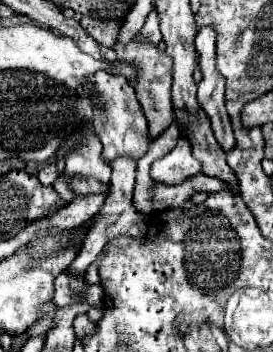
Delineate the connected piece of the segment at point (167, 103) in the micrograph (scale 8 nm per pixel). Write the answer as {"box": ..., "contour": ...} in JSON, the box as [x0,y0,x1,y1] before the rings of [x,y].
{"box":[112,38,174,138],"contour":[[[132,38],[128,44],[122,42],[114,42],[112,50],[118,54],[120,62],[134,62],[140,72],[138,78],[134,82],[136,88],[136,98],[144,110],[144,116],[148,118],[148,126],[150,126],[150,138],[162,134],[174,120],[174,108],[172,108],[172,100],[170,100],[170,84],[172,84],[172,58],[158,50],[158,46],[154,46],[152,42],[146,40],[138,40]]]}

